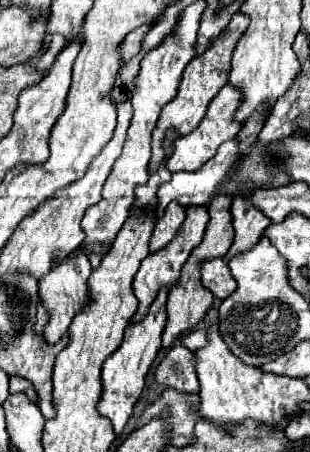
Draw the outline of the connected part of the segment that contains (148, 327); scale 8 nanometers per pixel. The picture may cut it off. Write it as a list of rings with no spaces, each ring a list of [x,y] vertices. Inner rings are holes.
[[[162,288],[158,298],[152,302],[146,318],[134,326],[128,326],[124,332],[124,340],[120,344],[120,348],[104,362],[102,366],[102,396],[98,402],[98,414],[110,418],[114,434],[120,436],[122,430],[126,428],[134,404],[138,402],[144,386],[146,386],[146,376],[150,372],[150,366],[160,350],[160,336],[166,324],[166,298],[168,298],[168,290]]]

